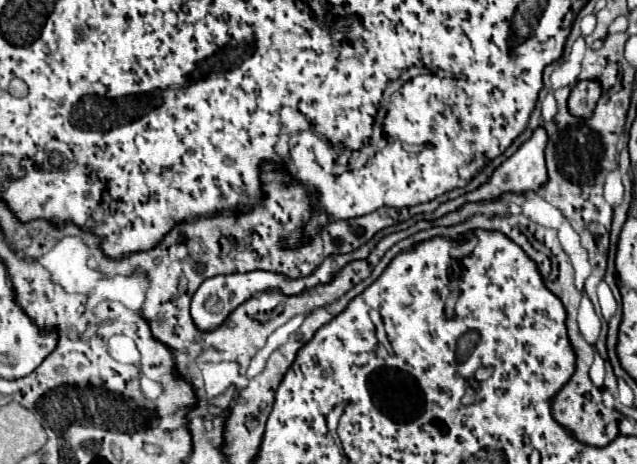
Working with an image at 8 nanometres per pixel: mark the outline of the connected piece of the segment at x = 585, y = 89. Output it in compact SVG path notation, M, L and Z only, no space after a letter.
M597 79L579 81L569 95L569 111L575 117L585 117L593 111L599 97L601 97L601 85Z

